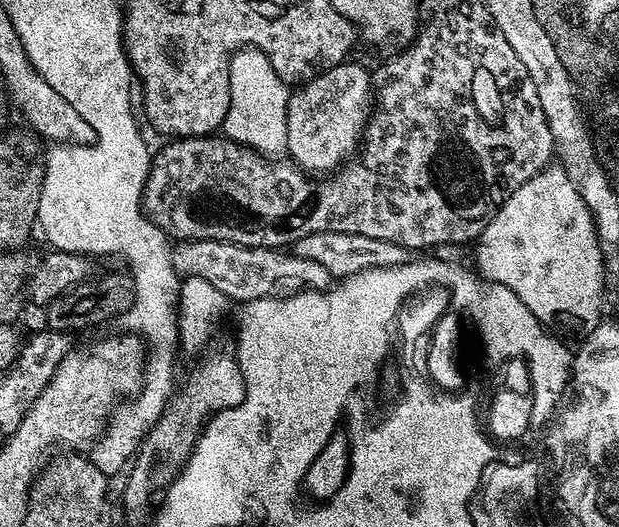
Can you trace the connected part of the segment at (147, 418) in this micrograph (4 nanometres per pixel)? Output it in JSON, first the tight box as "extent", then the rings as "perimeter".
{"extent":[89,243,181,477],"perimeter":[[[167,243],[163,246],[163,259],[159,263],[151,263],[147,267],[139,267],[136,263],[130,264],[129,269],[141,269],[135,277],[135,300],[131,308],[121,316],[126,330],[132,335],[139,336],[147,345],[147,366],[143,372],[143,382],[137,394],[130,401],[123,401],[116,406],[109,419],[109,426],[104,434],[100,435],[89,448],[89,458],[101,473],[108,477],[114,477],[119,470],[122,472],[134,460],[139,444],[143,442],[148,431],[163,415],[163,411],[170,403],[175,383],[175,350],[180,350],[181,340],[179,337],[179,285],[181,276],[171,264],[171,247]]]}

